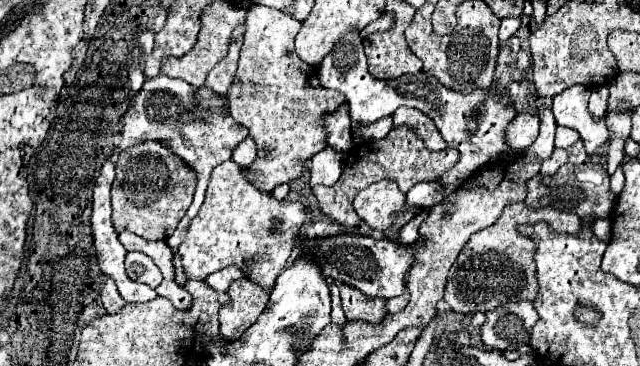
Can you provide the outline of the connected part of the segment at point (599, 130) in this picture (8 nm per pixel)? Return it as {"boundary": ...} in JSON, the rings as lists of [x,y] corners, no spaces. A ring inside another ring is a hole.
{"boundary":[[[571,86],[553,98],[553,114],[559,126],[567,126],[579,132],[585,150],[591,157],[599,146],[609,142],[609,130],[605,120],[595,120],[589,110],[589,90],[585,86]]]}

